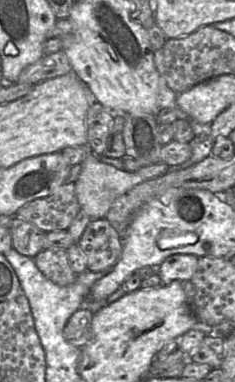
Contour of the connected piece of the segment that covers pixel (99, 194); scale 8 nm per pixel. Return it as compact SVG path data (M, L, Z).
M89 153L81 162L80 172L74 181L75 195L80 206L80 211L84 212L91 220L105 218L111 205L118 197L136 185L166 173L167 170L167 164L158 163L144 166L135 172L128 172L108 165L102 162L98 156Z

